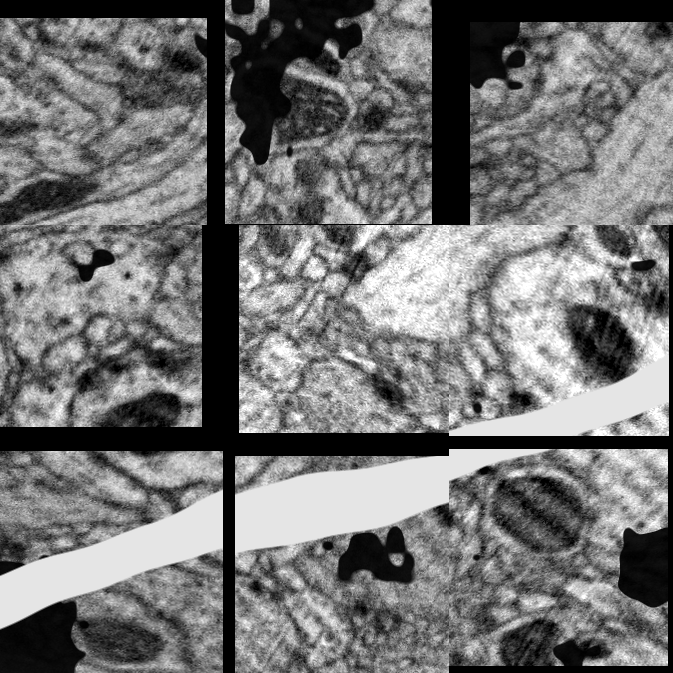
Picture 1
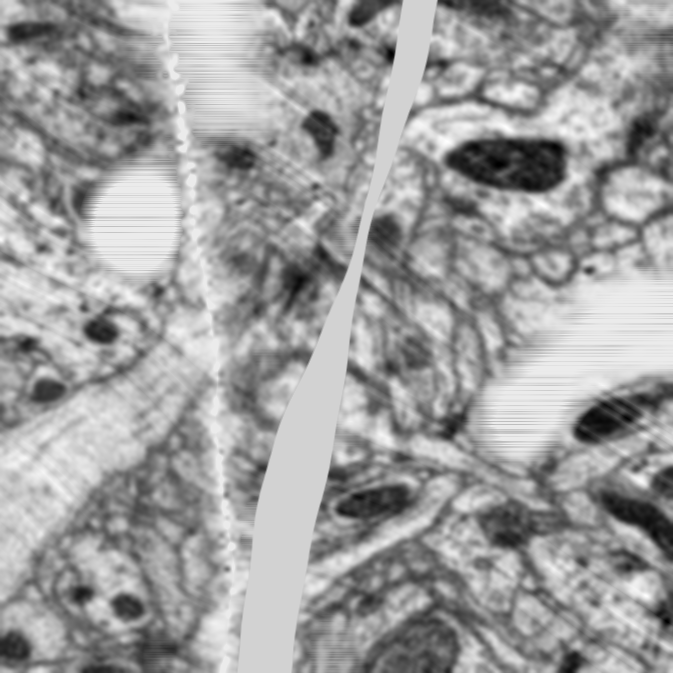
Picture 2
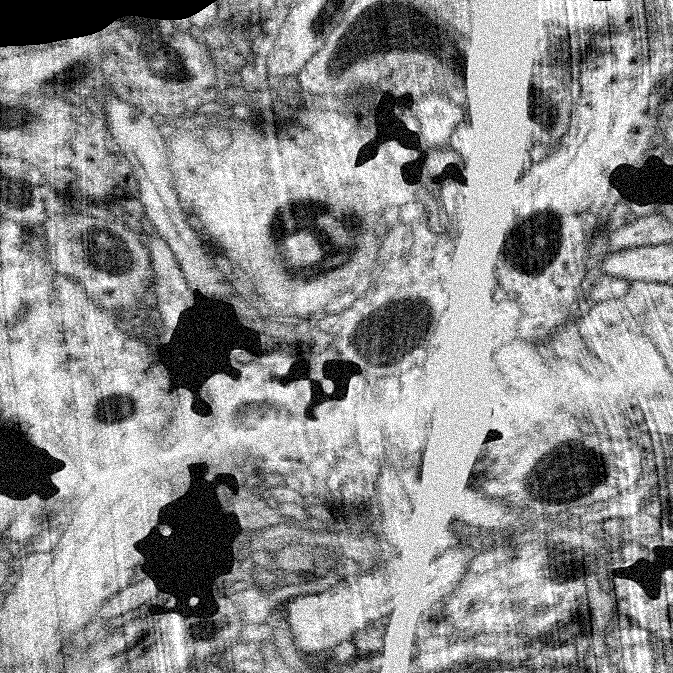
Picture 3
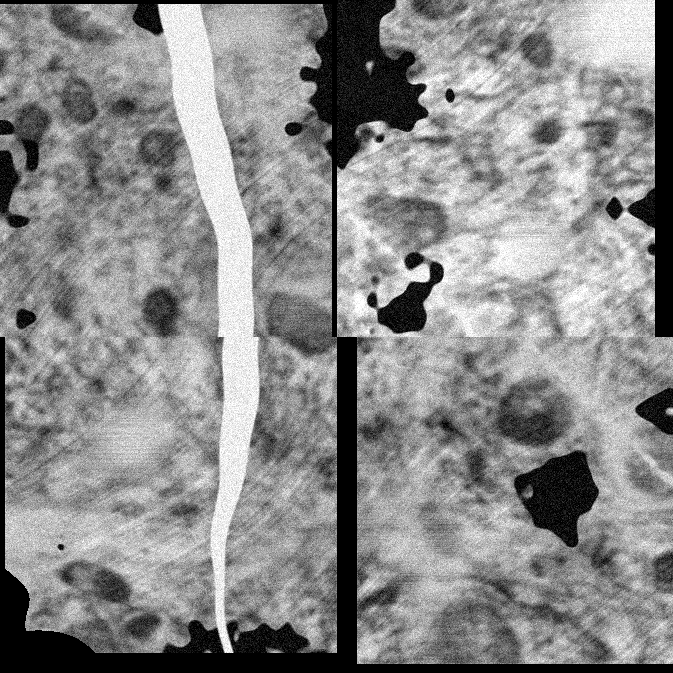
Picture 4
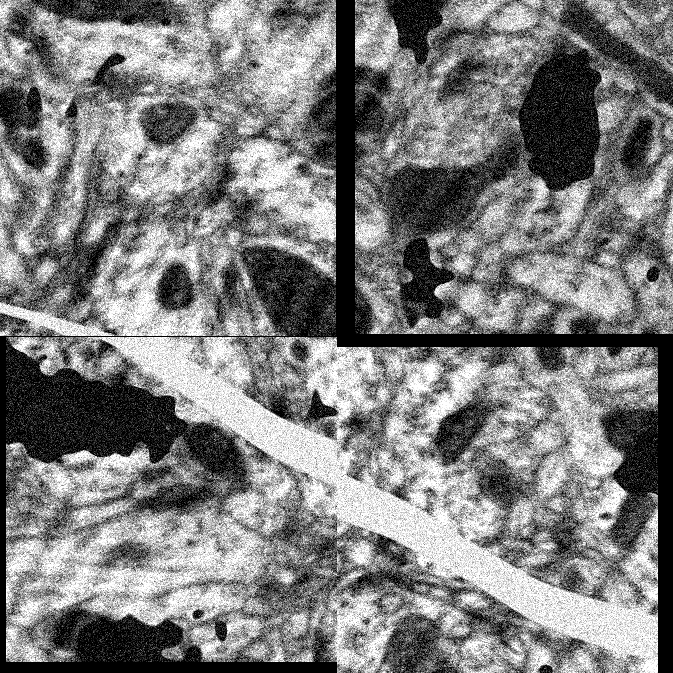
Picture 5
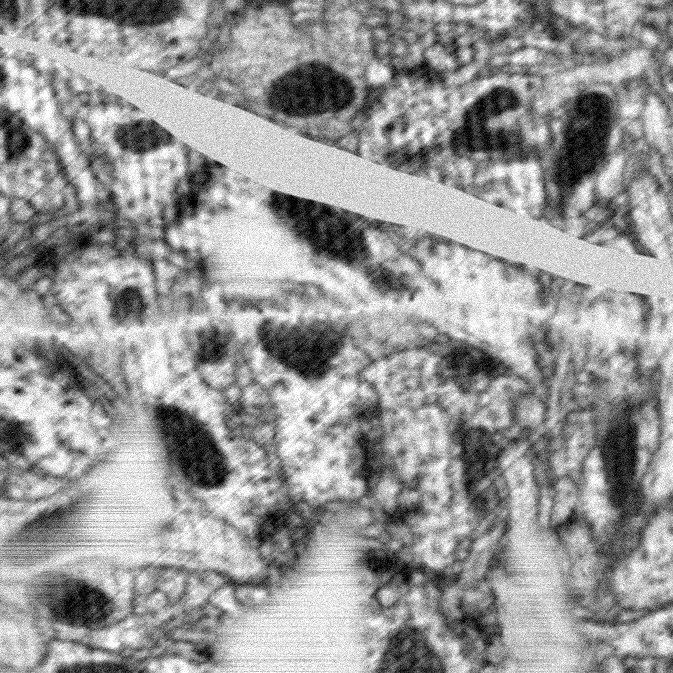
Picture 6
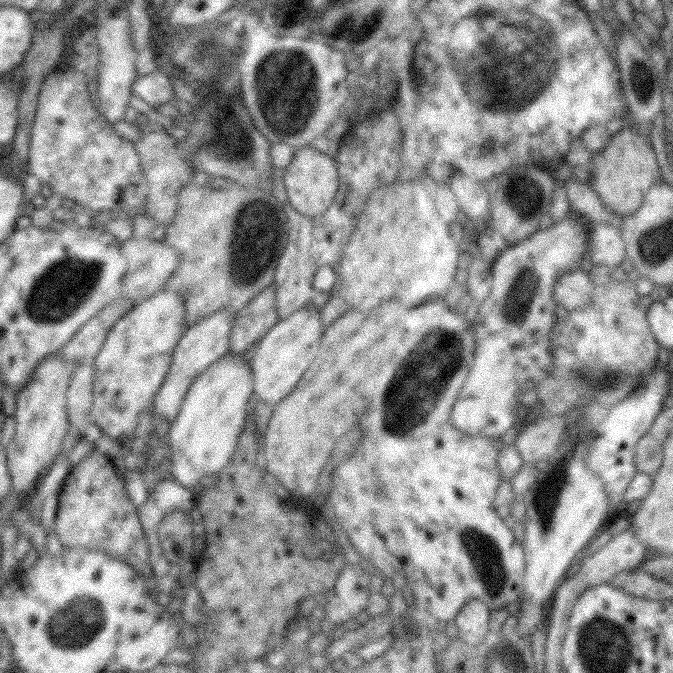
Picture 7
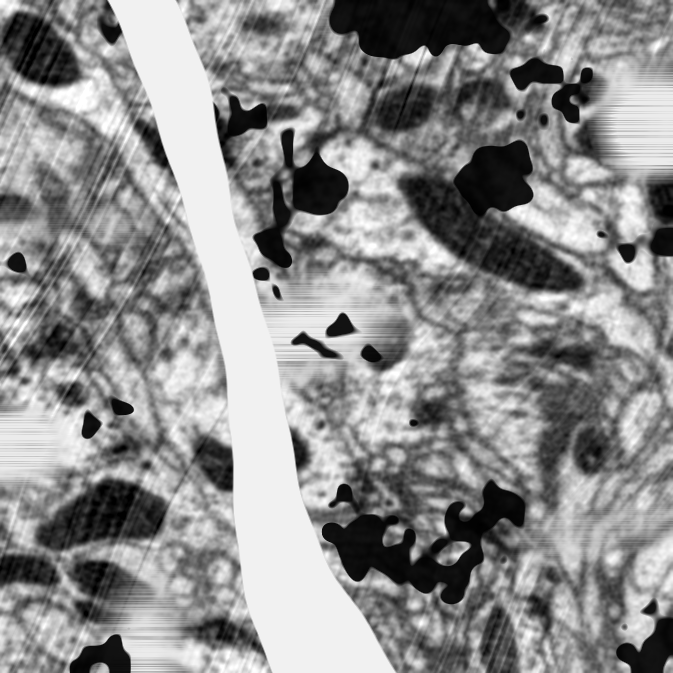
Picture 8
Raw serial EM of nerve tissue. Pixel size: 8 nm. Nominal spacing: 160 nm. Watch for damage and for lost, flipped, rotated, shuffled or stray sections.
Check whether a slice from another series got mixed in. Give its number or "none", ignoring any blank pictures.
7

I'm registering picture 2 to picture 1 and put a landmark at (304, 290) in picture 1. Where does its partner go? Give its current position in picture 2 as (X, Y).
(366, 282)

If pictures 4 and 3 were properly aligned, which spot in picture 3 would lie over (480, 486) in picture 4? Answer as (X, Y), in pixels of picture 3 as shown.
(500, 568)

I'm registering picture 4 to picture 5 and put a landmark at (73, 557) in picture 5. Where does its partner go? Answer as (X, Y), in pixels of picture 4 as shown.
(87, 521)

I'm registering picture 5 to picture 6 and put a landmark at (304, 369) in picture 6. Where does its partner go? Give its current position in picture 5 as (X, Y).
(331, 346)

